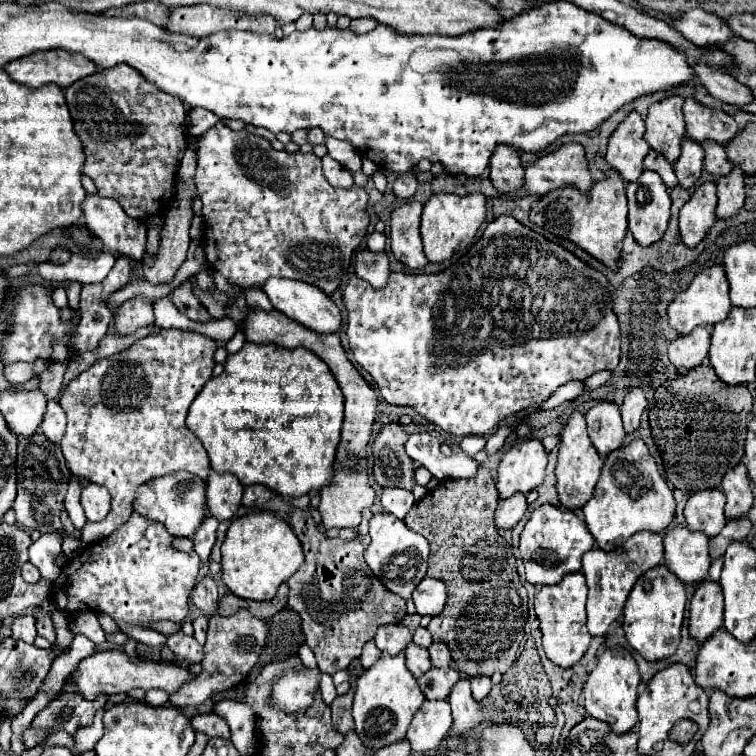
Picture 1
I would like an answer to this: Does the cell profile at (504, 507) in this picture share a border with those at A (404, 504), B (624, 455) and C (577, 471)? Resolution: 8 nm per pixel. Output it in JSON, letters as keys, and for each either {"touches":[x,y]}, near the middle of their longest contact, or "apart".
{"A":"apart","B":"apart","C":"apart"}

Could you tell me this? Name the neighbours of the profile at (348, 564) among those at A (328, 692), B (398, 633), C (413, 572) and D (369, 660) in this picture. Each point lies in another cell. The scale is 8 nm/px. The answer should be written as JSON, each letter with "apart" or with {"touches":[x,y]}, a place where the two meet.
{"A":{"touches":[325,672]},"B":{"touches":[385,624]},"C":{"touches":[376,575]},"D":{"touches":[363,646]}}

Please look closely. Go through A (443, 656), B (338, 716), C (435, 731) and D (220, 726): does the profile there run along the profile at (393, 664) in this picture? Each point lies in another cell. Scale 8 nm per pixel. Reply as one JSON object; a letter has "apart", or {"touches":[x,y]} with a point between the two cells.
{"A":"apart","B":{"touches":[352,710]},"C":{"touches":[412,717]},"D":"apart"}

